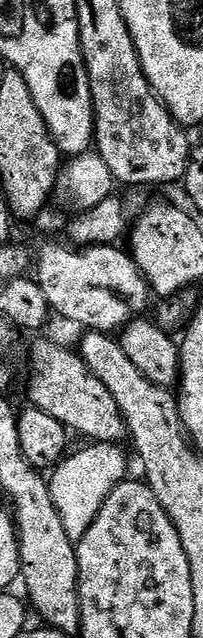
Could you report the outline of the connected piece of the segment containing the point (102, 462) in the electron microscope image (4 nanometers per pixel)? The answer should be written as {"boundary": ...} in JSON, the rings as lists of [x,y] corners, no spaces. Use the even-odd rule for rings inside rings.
{"boundary":[[[94,443],[86,445],[83,451],[67,454],[66,458],[53,468],[48,482],[52,501],[64,521],[64,533],[75,541],[82,539],[100,513],[106,498],[113,493],[119,483],[127,478],[126,455],[121,446],[113,443]]]}

